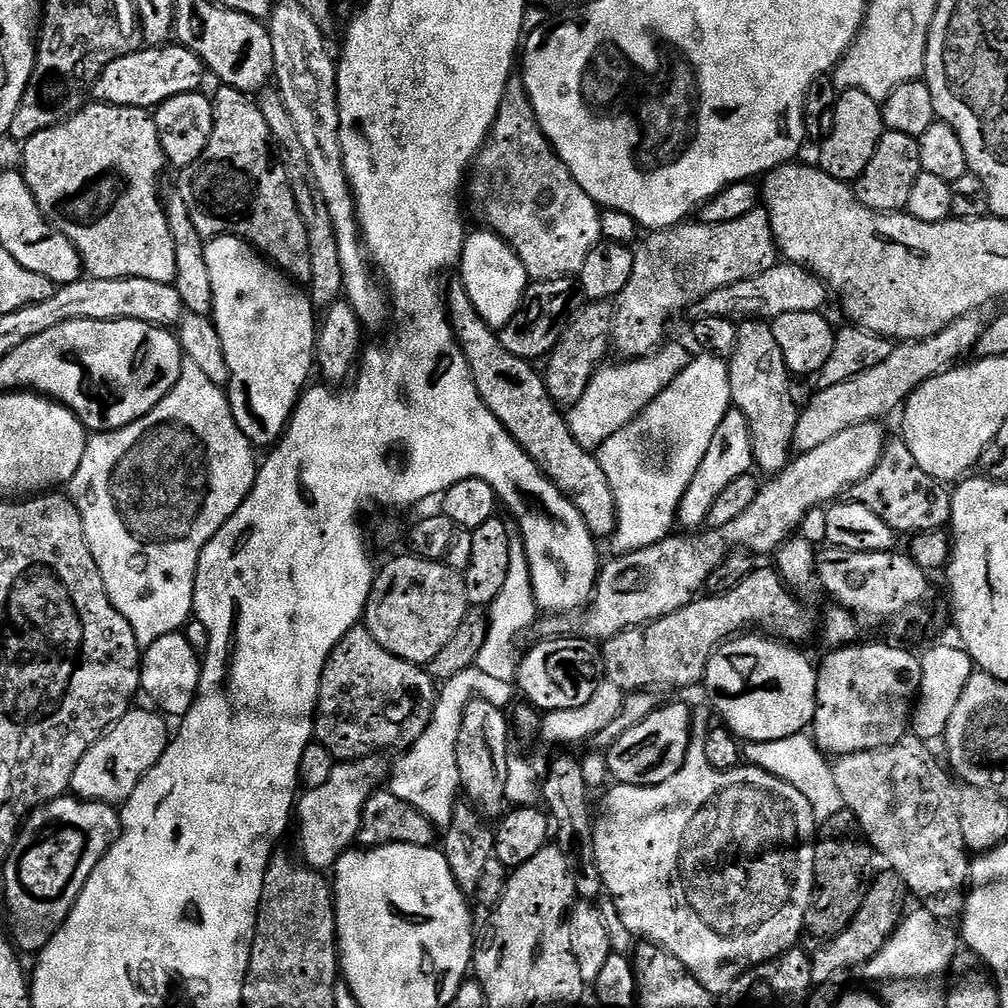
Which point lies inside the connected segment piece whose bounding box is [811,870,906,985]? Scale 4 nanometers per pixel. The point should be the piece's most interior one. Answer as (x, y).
(877, 919)

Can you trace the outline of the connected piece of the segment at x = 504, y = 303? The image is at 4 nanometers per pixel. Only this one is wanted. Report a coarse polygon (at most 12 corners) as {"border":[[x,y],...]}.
{"border":[[501,236],[467,237],[459,283],[494,330],[522,306],[528,272]]}

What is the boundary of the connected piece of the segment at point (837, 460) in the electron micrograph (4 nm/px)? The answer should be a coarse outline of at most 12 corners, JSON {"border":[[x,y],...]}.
{"border":[[883,423],[852,426],[761,483],[723,528],[728,546],[775,553],[810,510],[878,466]]}

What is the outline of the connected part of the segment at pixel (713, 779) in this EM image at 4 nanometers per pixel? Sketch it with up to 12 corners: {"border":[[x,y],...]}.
{"border":[[706,758],[613,783],[604,892],[713,997],[797,947],[818,822]]}

